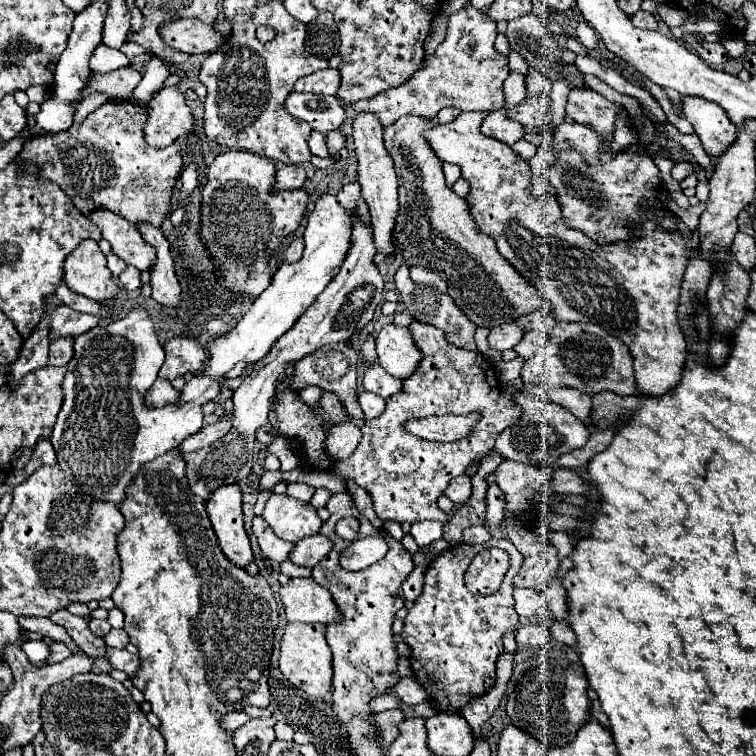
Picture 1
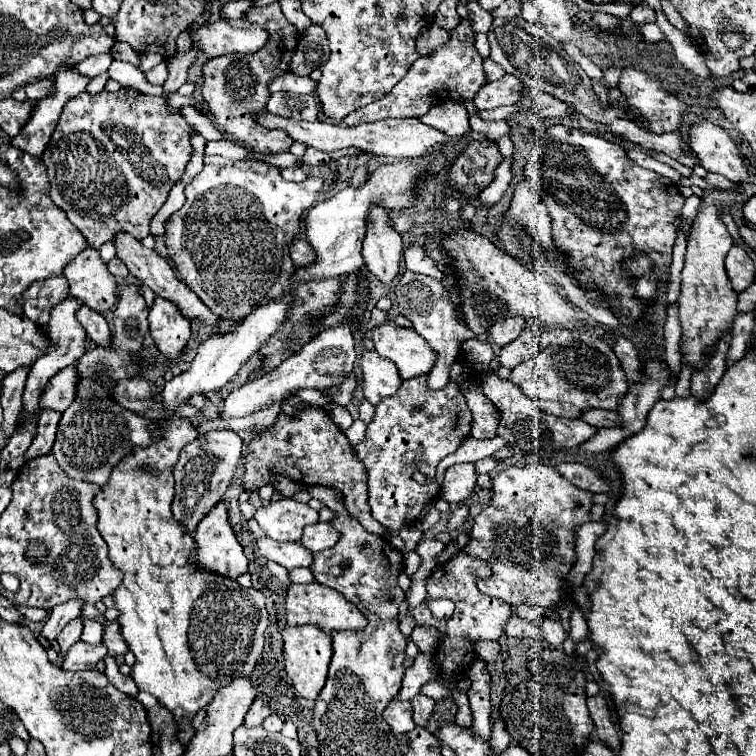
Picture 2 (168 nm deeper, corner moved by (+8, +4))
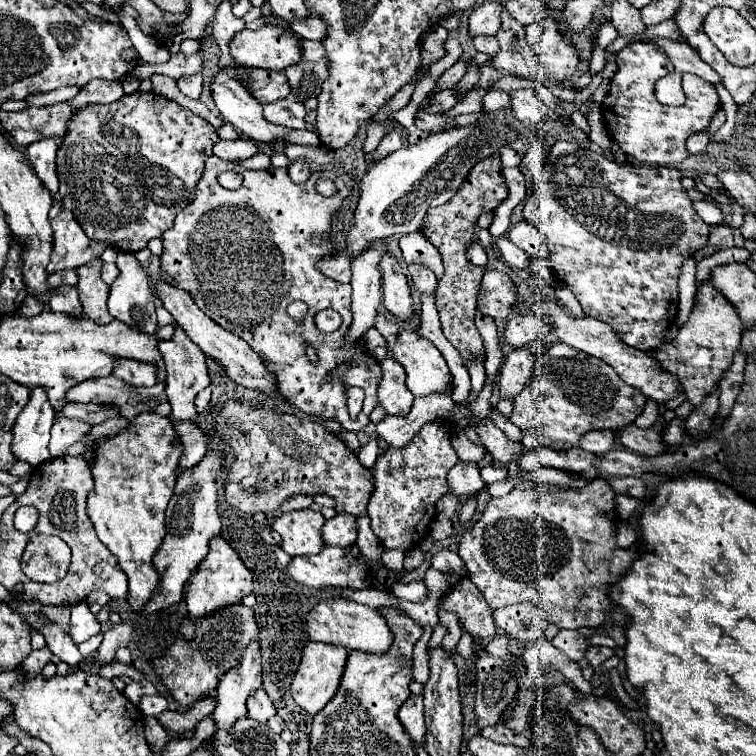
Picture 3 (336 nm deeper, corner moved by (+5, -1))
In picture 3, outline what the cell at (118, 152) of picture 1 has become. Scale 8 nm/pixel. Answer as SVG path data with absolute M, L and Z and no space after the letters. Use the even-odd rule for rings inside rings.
M155 92L125 94L111 104L89 104L67 122L67 134L57 150L57 178L63 206L73 212L91 240L103 240L115 250L137 252L151 238L163 236L175 216L193 200L195 184L201 178L205 158L217 140L215 128Z

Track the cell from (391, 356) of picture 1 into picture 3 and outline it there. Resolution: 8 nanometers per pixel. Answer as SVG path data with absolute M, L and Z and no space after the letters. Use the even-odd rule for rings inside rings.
M377 320L375 328L387 340L389 354L405 368L407 388L411 390L413 396L427 396L431 392L443 392L447 388L447 384L451 382L451 374L449 374L445 358L441 356L441 352L437 350L437 346L431 340L427 340L427 338L415 334L415 332L407 332L407 330L399 328L399 326L395 326L387 320Z

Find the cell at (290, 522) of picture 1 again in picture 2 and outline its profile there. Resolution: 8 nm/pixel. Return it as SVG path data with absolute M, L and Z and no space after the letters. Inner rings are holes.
M280 499L268 507L260 507L254 519L270 539L300 541L302 529L310 523L318 523L318 511L296 499Z

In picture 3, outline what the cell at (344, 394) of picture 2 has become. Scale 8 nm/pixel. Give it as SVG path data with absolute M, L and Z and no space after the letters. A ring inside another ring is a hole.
M209 156L207 158L207 166L205 166L205 170L203 170L203 176L201 176L201 180L199 180L199 186L197 186L197 190L195 190L195 198L193 198L193 202L191 204L187 204L187 208L175 218L175 224L173 224L173 228L171 230L167 230L165 234L163 234L163 254L161 254L161 268L167 272L167 276L169 276L169 280L171 280L171 284L173 286L177 286L177 288L183 288L183 290L187 290L191 296L193 296L193 300L195 300L195 304L211 318L211 320L215 320L219 326L223 326L223 328L227 328L229 332L233 332L233 334L237 334L239 338L243 338L261 358L263 358L263 362L267 364L267 368L271 368L273 370L273 374L275 374L275 378L277 378L277 392L287 400L287 402L291 402L295 408L299 408L301 412L305 412L305 414L313 414L313 416L325 416L325 418L335 418L335 420L339 420L341 422L341 426L345 428L345 430L351 430L351 432L357 432L357 430L361 430L367 422L369 422L369 414L371 414L371 410L377 406L377 384L379 384L379 380L381 380L381 368L379 368L379 362L371 356L371 354L367 354L367 352L359 352L355 346L351 346L351 348L347 348L345 344L343 344L343 334L347 332L347 326L351 324L351 284L341 284L341 282L335 282L335 280L331 280L331 278L327 278L327 276L323 276L319 270L315 270L315 262L319 260L319 258L323 258L323 256L327 256L327 254L333 254L335 252L335 246L333 246L333 242L329 240L329 228L331 228L331 216L333 216L333 212L341 206L341 202L343 202L343 198L349 194L349 190L347 190L347 186L345 186L345 182L339 178L339 176L335 176L331 170L323 170L323 172L313 172L313 176L305 182L305 184L295 184L295 182L291 182L291 178L289 178L289 174L287 174L287 168L275 168L275 166L271 166L271 168L267 168L267 170L245 170L245 168L241 168L241 166L237 166L237 164L231 164L231 162L225 162L225 160L221 160L221 158L217 158L217 156ZM225 170L235 170L235 172L239 172L241 176L243 176L243 184L241 184L241 188L239 190L235 190L235 192L231 192L231 190L225 190L219 182L217 182L217 176L221 174L221 172L225 172ZM319 178L331 178L333 182L335 182L335 186L337 186L337 194L333 194L333 196L321 196L317 190L315 190L315 182L319 180ZM295 300L303 300L307 306L309 306L309 312L307 312L307 316L301 320L301 322L293 322L293 318L289 318L287 316L287 306L291 304L291 302L295 302ZM323 308L333 308L333 310L337 310L339 314L341 314L341 318L343 318L343 322L341 322L341 328L337 328L335 332L331 332L331 334L323 334L323 332L319 332L317 330L317 326L315 326L315 322L313 322L313 316L315 316L315 312L319 312L319 310L323 310ZM307 346L313 346L315 348L315 352L317 352L317 356L319 356L319 362L317 364L313 364L309 358L307 358ZM345 360L355 360L357 364L353 364L353 366L349 366L349 370L345 372L345 376L343 376L343 380L339 382L339 384L335 384L335 382L325 382L325 376L327 376L327 372L329 370L333 370L337 364L343 364ZM345 384L347 386L359 386L363 392L365 392L365 402L363 402L363 410L359 412L359 416L357 418L351 418L349 416L349 412L347 412L347 406L345 406Z

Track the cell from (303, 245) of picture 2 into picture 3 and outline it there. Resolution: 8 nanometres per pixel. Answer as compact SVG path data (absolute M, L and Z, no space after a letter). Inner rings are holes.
M331 254L331 256L323 256L321 260L317 260L317 268L321 270L321 274L325 274L327 278L333 278L337 282L349 282L351 280L351 270L349 270L351 260L345 254Z

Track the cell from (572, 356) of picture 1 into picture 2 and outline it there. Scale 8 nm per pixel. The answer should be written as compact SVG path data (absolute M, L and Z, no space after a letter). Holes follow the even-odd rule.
M588 327L582 331L556 329L556 333L554 351L548 347L546 351L536 353L536 357L520 363L510 373L510 381L536 401L536 407L542 413L550 413L554 417L580 419L582 413L590 409L618 411L622 397L630 391L630 385L614 349L602 341L606 331L600 327Z

